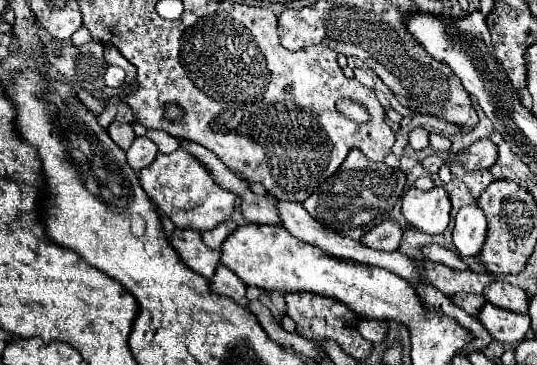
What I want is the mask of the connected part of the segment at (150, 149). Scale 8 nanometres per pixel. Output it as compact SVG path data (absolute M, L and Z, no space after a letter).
M137 137L133 145L127 149L127 161L133 167L133 171L141 171L143 167L151 165L157 155L157 147L147 137Z

